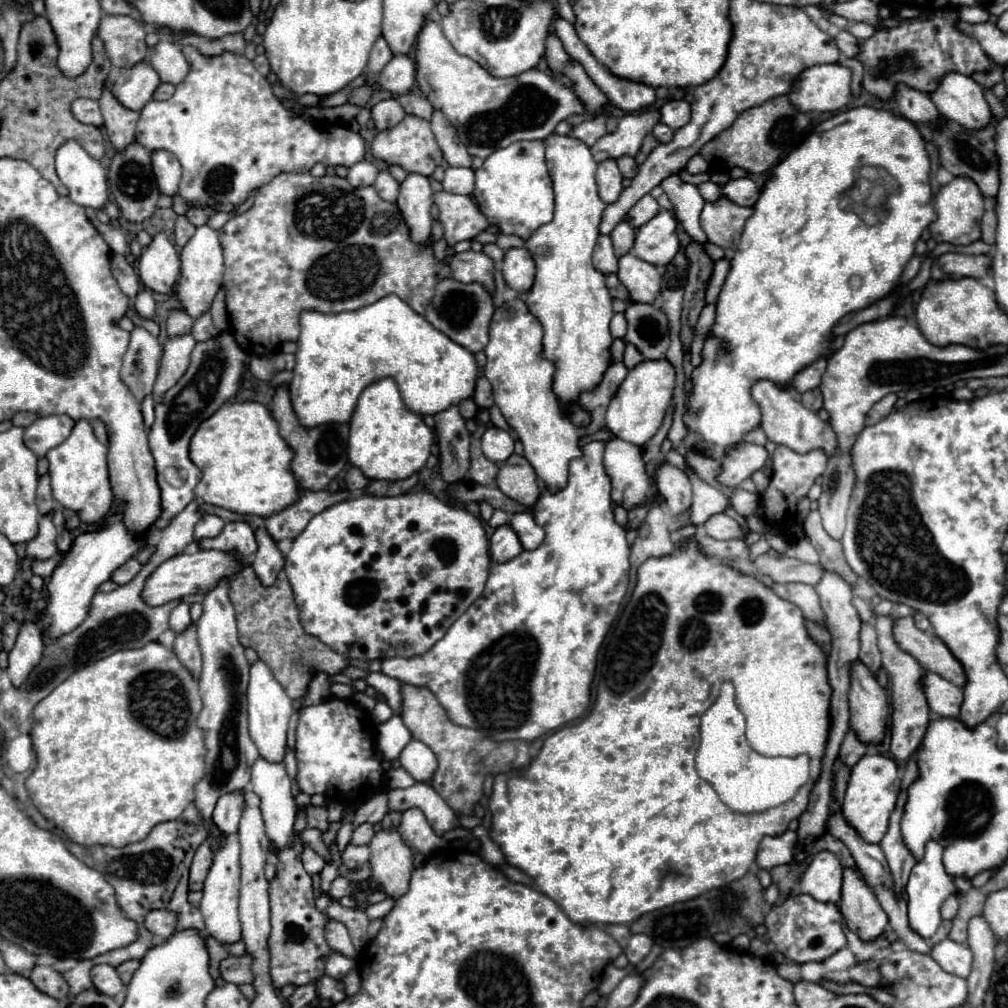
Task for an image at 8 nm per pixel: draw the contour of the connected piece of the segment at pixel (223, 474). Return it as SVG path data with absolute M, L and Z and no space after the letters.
M227 402L205 420L191 438L191 460L203 470L195 496L207 504L239 514L267 518L299 500L299 484L291 472L295 452L281 438L271 412L259 402Z

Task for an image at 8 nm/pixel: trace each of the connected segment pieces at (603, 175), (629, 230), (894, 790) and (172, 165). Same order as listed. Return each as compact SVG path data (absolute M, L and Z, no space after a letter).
M607 158L597 164L597 186L599 186L599 196L603 202L611 204L619 198L623 190L621 182L623 182L623 176L613 158Z
M623 220L611 232L611 242L613 242L617 258L623 256L623 254L627 254L633 248L633 242L635 242L635 228L627 220Z
M865 754L853 768L851 768L851 778L847 784L845 792L845 802L843 802L843 814L847 822L861 834L865 842L879 844L883 838L883 832L887 832L889 816L895 808L897 796L901 790L901 776L899 767L893 758L881 756L881 754Z
M155 150L153 156L153 172L157 178L157 186L161 190L161 194L173 196L179 190L179 182L181 182L181 164L179 160L165 152L165 150Z

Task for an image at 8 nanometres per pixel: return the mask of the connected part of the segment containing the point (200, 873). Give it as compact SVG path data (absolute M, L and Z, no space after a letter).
M203 842L195 856L193 856L193 862L191 862L191 870L189 870L189 890L201 890L203 888L203 882L205 882L205 876L209 872L213 864L213 854L207 846L207 842Z

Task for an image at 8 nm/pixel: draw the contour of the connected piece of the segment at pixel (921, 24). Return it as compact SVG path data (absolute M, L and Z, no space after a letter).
M937 10L929 20L901 20L895 28L875 32L863 42L859 54L859 60L865 66L863 90L881 100L891 100L899 82L921 92L931 92L937 88L939 78L947 72L961 72L969 76L971 72L989 70L987 54L975 38L957 30L957 22L959 16L955 10Z

